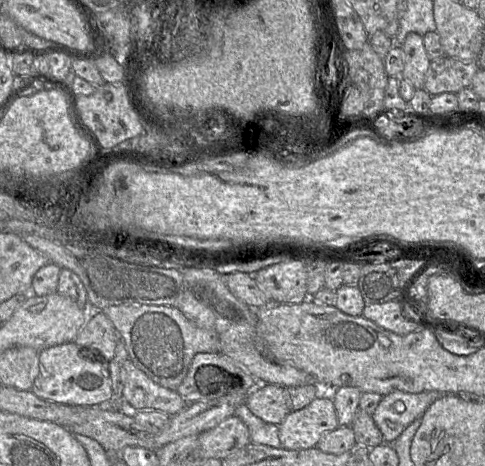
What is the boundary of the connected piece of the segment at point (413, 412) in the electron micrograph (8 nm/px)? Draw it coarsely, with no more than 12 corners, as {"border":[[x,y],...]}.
{"border":[[394,391],[372,418],[384,443],[393,444],[443,395]]}

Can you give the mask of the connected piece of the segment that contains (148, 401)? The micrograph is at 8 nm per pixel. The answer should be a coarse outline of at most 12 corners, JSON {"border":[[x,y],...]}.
{"border":[[130,359],[122,363],[121,396],[131,411],[174,416],[188,406]]}

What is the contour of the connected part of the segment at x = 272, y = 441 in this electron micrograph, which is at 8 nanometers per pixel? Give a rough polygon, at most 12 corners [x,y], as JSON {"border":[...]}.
{"border":[[246,402],[234,413],[247,426],[251,443],[282,448],[279,426],[252,414]]}

